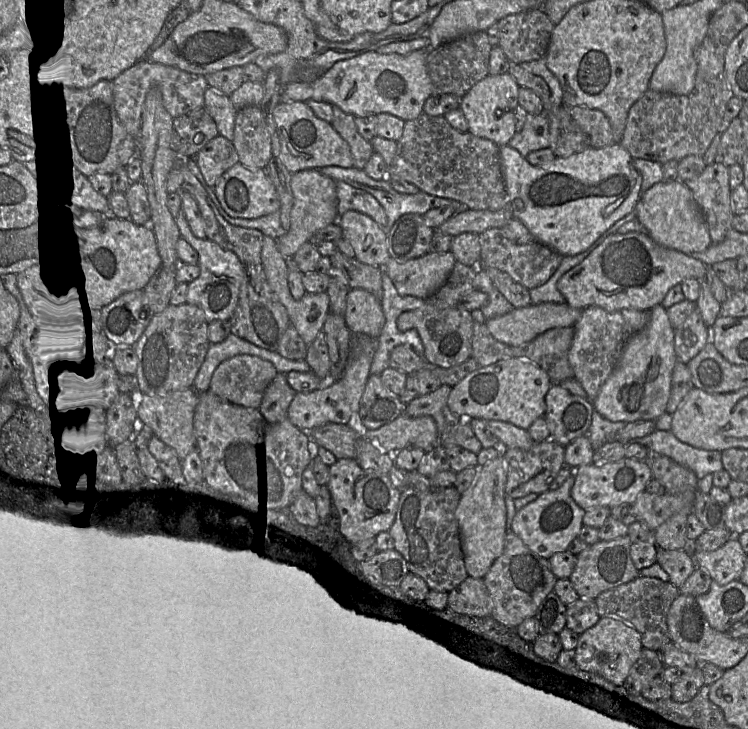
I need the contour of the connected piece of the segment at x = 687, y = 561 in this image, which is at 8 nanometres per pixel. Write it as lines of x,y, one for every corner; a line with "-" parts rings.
658,548
657,563
669,575
670,583
677,588
685,582
697,567
693,556
689,552
689,548
688,550
665,550

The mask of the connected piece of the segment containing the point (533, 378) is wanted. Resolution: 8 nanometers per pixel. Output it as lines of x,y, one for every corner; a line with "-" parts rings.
508,358
469,373
452,387
447,404
449,409
461,419
505,421
527,430
536,419
544,416
545,396
551,385
550,377
538,365
521,358

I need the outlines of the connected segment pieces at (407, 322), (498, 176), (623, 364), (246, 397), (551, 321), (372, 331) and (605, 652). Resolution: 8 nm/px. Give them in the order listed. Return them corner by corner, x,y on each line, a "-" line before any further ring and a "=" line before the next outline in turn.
456,261
444,285
425,300
420,308
403,312
397,320
400,331
416,329
424,346
426,365
441,368
457,366
472,356
472,335
474,320
471,313
457,308
458,302
475,288
478,267
467,266
=
422,113
405,122
387,179
413,184
421,192
459,201
473,210
497,211
508,206
500,147
491,140
458,131
442,116
=
662,304
650,309
648,324
625,343
618,362
593,401
594,410
613,422
656,421
666,411
670,397
672,372
677,362
674,332
=
240,354
221,362
213,372
209,391
233,404
246,408
258,408
263,394
277,374
272,363
255,355
=
566,303
530,304
487,319
485,325
499,342
510,346
520,346
552,328
574,326
582,310
570,307
=
354,288
346,298
345,323
353,334
365,334
377,339
385,324
381,300
371,292
=
604,616
579,635
575,648
576,667
597,674
616,686
623,686
630,669
643,650
641,634
623,619

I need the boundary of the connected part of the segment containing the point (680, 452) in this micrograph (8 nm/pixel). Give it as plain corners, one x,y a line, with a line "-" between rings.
655,429
652,433
632,439
630,442
646,446
653,456
667,456
692,470
698,480
707,474
723,470
722,452
703,450
680,441
672,431

